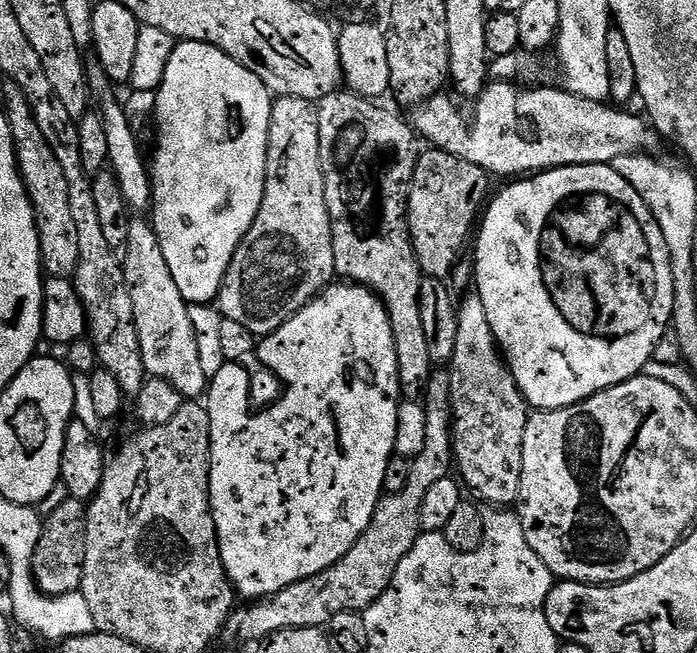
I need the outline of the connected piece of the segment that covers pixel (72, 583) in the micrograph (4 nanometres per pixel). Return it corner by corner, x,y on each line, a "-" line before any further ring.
69,498
58,510
43,517
44,529
38,538
38,550
32,559
32,577
45,596
65,596
80,591
86,562
86,504

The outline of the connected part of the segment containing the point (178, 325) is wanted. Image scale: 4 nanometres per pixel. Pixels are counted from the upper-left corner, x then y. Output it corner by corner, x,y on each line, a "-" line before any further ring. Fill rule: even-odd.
129,219
122,267
131,305
134,306
135,329
138,330
145,373
170,381
185,399
199,399
207,391
208,378
198,362
197,339
190,323
188,304
171,277
166,254
162,254
156,231
147,219

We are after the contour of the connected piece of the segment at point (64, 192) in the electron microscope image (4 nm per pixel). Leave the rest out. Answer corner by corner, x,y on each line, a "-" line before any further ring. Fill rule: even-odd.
5,87
3,103
8,109
8,121
12,127
12,137
16,143
16,164
20,168
20,177
24,189
32,203
36,215
36,230
40,239
40,263
45,273
54,278
67,280
75,277
78,266
78,233
74,227
74,218
70,215
70,190
54,150
42,138
42,130
32,117
28,99
17,88

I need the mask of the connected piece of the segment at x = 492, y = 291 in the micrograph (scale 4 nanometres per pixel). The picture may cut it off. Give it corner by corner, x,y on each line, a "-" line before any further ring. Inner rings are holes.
571,164
568,168
549,168
509,184
512,184
509,188
504,188
497,196
495,193
491,197
478,224
478,235
475,237
474,292
482,298
486,322
524,399
533,409
549,412
574,406
602,390
641,375
646,362
657,355
656,347
664,332
666,336
672,323
674,274
670,274
670,250
666,250
666,238
662,238
658,222
654,222
654,214
650,214
638,190
634,190
634,186
630,186
630,182
626,182
626,178
622,178
622,174
618,174
618,170
614,170
610,164

